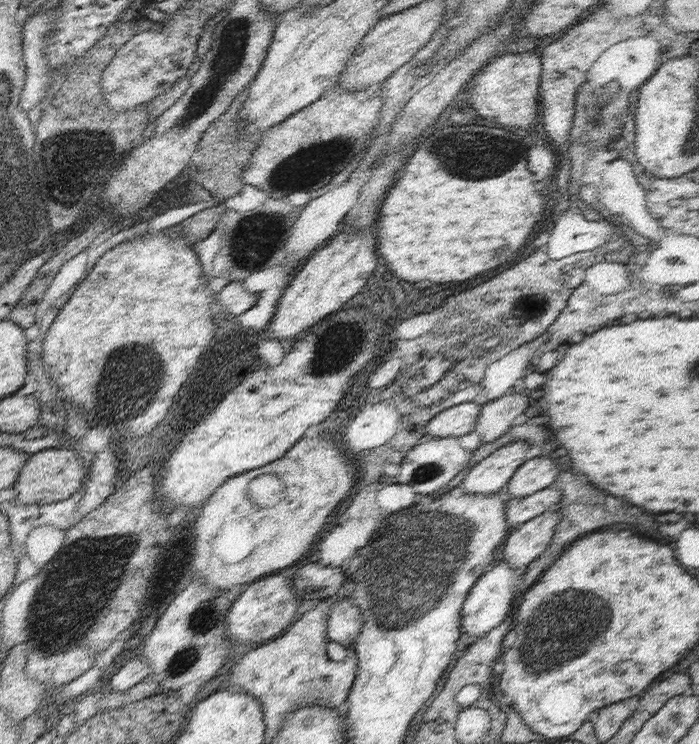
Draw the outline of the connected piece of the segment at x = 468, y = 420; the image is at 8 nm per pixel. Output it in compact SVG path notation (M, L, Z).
M474 400L443 410L428 423L426 438L466 436L474 430L480 411L480 405Z

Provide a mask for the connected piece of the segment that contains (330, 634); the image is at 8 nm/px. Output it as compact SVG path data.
M351 598L336 601L328 613L327 638L348 649L362 632L364 621L363 614Z

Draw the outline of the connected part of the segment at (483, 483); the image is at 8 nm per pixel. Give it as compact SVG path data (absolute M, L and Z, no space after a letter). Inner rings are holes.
M525 440L510 442L472 467L460 486L471 495L496 494L507 486L515 470L524 462L529 444Z

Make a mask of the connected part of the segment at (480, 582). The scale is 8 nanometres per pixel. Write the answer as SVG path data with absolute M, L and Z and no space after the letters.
M501 560L492 570L485 572L470 588L466 601L461 610L462 630L467 636L481 637L488 634L493 628L502 624L517 597L516 588L520 582L517 570L512 568L505 560Z

